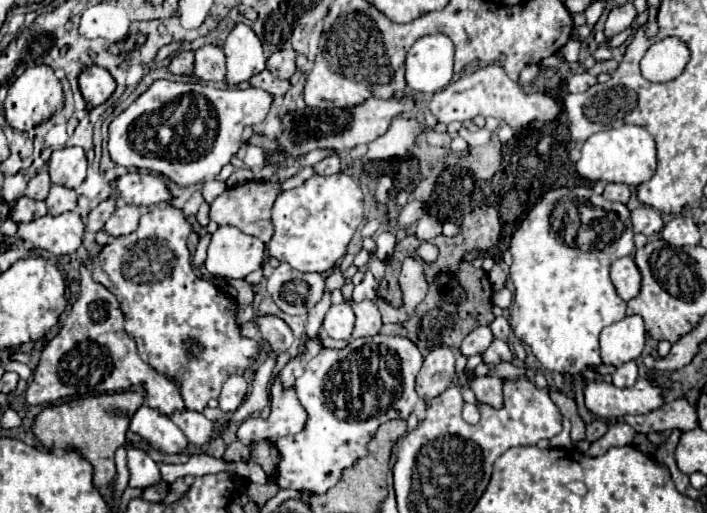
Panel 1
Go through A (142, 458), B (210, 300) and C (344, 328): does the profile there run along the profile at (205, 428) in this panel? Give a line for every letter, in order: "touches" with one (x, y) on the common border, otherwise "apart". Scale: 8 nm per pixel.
A: apart
B: touches (193, 409)
C: apart

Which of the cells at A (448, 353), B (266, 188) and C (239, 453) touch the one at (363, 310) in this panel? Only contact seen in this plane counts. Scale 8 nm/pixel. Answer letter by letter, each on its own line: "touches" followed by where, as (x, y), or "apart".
A: apart
B: apart
C: apart

